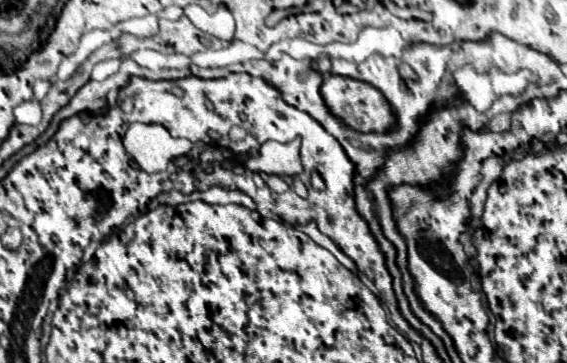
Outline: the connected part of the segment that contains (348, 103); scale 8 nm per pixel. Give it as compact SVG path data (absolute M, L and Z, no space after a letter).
M331 74L321 84L321 96L323 96L323 102L329 108L329 112L335 118L339 118L345 126L349 126L357 132L389 132L397 126L397 118L393 114L391 104L387 102L387 98L381 94L381 90L377 90L375 86L371 86L367 82Z

